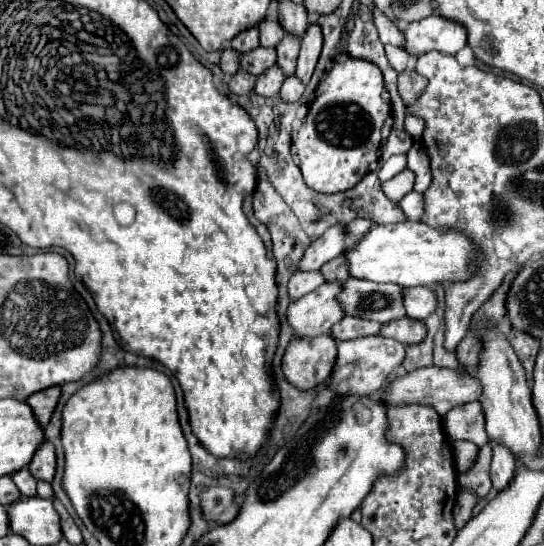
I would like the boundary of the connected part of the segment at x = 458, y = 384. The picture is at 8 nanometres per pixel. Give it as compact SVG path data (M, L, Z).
M429 366L429 368L419 368L415 372L407 372L405 376L397 378L391 388L383 392L385 404L399 404L399 402L419 402L419 404L431 404L437 414L445 416L453 406L473 402L483 394L481 382L467 372L451 370L451 368L439 368L439 366Z

